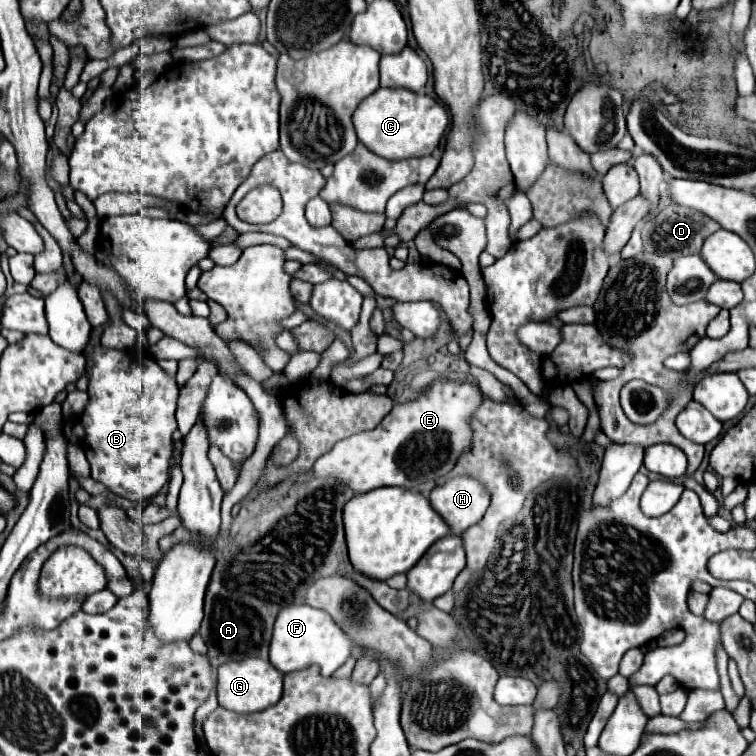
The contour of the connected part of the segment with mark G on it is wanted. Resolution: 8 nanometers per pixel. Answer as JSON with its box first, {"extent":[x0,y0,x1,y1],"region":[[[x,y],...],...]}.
{"extent":[216,657,284,715],"region":[[[260,657],[220,665],[218,667],[218,685],[216,685],[218,705],[228,711],[240,713],[240,715],[268,709],[268,707],[276,705],[278,699],[282,697],[282,677],[284,675],[278,669],[274,669],[270,665],[270,661],[264,661]]]}

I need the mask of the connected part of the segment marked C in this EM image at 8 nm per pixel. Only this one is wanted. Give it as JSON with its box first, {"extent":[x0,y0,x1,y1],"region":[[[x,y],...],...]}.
{"extent":[352,89,448,159],"region":[[[378,89],[376,93],[366,97],[358,105],[358,109],[352,117],[352,123],[356,129],[358,141],[362,145],[366,145],[372,153],[376,153],[384,159],[410,159],[410,157],[430,155],[438,147],[442,135],[448,129],[448,113],[446,113],[444,105],[440,105],[436,99],[432,99],[424,93],[412,93],[408,89]]]}

